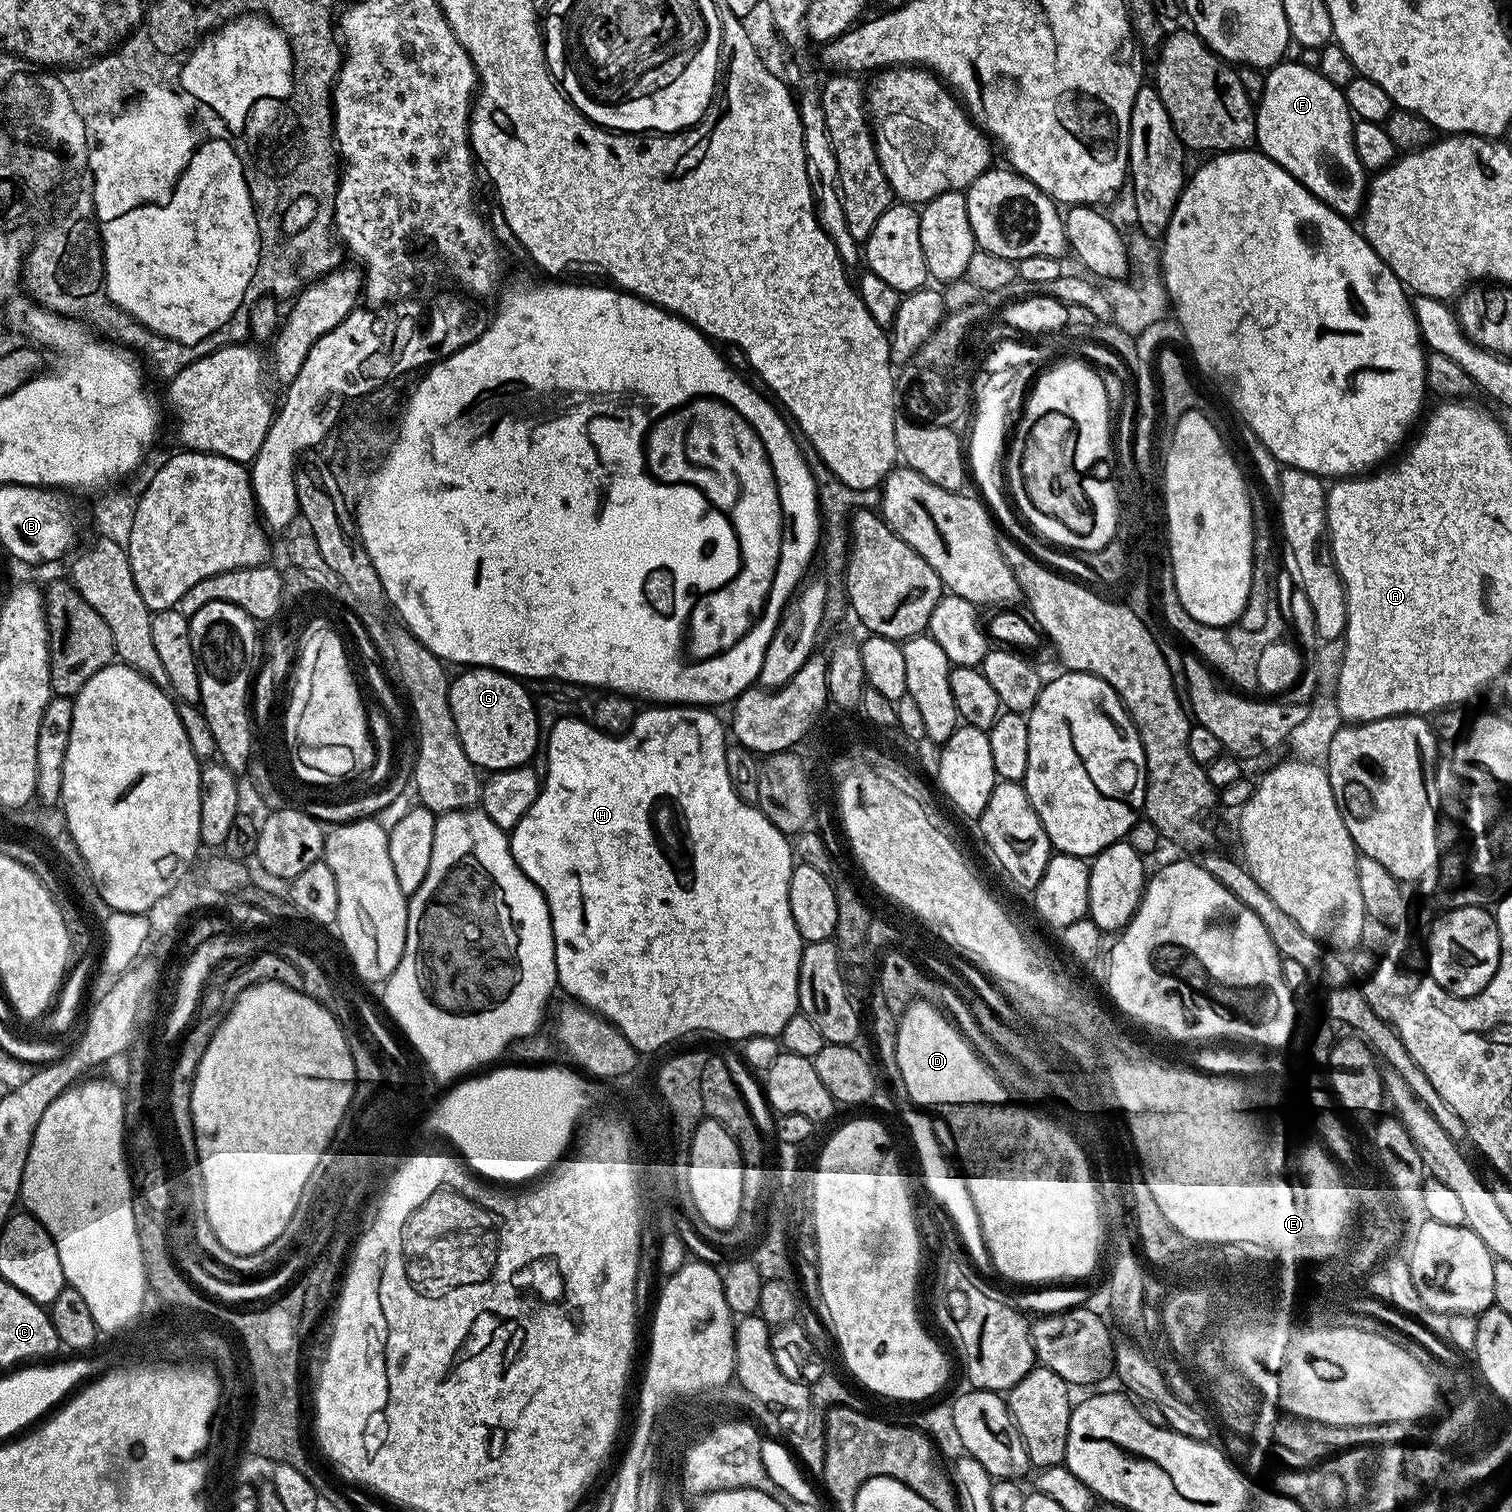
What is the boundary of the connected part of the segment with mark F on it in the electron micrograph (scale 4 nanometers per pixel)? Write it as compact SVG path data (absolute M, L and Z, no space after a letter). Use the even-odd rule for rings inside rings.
M1281 62L1267 69L1264 77L1265 86L1261 98L1255 105L1256 138L1255 147L1264 155L1282 166L1293 178L1310 190L1326 206L1330 206L1339 216L1345 218L1359 217L1364 206L1366 195L1366 170L1358 162L1354 150L1352 125L1354 117L1344 97L1344 89L1326 82L1315 67L1304 64Z

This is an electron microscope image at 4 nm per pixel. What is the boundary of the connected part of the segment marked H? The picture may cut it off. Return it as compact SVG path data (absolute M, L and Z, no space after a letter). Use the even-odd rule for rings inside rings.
M648 706L648 707L645 707L645 708L648 708L648 709L646 709L646 710L645 710L645 712L644 712L644 709L643 709L643 710L640 710L640 711L637 711L637 714L636 714L636 720L635 720L635 721L634 721L634 723L632 723L632 726L631 726L631 728L629 728L629 729L628 729L628 731L627 731L627 732L625 732L625 733L623 733L623 734L621 734L621 735L619 735L619 736L612 736L612 735L611 735L611 734L610 734L610 733L609 733L609 732L600 732L600 731L599 731L599 730L597 730L597 728L595 728L595 726L593 726L593 725L592 725L592 724L591 724L591 722L589 722L589 721L588 721L588 720L587 720L587 719L584 719L584 720L575 720L575 718L576 718L576 716L575 716L575 715L572 715L572 714L571 714L571 715L565 715L565 716L564 716L564 717L563 717L563 718L560 718L560 719L557 719L557 720L556 720L556 721L555 721L555 724L554 724L554 726L553 726L553 728L552 728L552 729L550 729L550 731L549 731L549 732L547 732L547 734L546 734L546 748L547 748L547 744L548 744L548 773L547 773L547 772L546 772L546 771L545 771L545 772L544 772L544 773L543 773L543 776L542 776L542 783L541 783L541 785L540 785L540 793L539 793L539 794L538 794L538 798L537 798L537 799L536 799L536 801L535 801L535 802L534 802L534 806L530 806L530 810L526 810L526 818L522 818L522 822L518 822L518 826L517 826L517 827L516 827L516 828L513 828L513 829L511 829L511 832L510 832L510 843L511 843L511 845L512 845L512 857L514 857L514 858L515 858L515 859L516 859L516 861L517 861L517 862L518 862L518 866L519 866L519 867L520 867L520 869L521 869L521 870L522 870L522 871L524 871L524 873L525 873L525 874L526 874L526 878L530 878L530 882L534 882L534 886L538 886L538 890L539 890L539 891L540 891L540 893L541 893L541 894L543 894L543 896L544 896L544 901L546 901L546 902L547 902L547 904L548 904L548 913L549 913L549 914L550 914L550 922L551 922L551 923L552 923L552 933L553 933L553 934L554 934L554 958L555 958L555 959L556 959L556 979L557 979L557 981L558 981L558 984L559 984L559 987L560 987L560 988L561 988L561 989L562 989L562 992L563 992L563 988L564 988L564 993L563 993L563 995L564 995L564 996L565 996L565 997L568 997L568 998L571 998L571 999L573 999L573 1000L575 1000L575 1001L576 1001L576 1003L577 1003L577 1004L583 1004L583 1005L584 1005L584 1007L586 1007L586 1008L590 1008L590 1009L592 1009L592 1011L593 1011L593 1012L595 1012L595 1013L596 1013L596 1015L597 1015L597 1016L603 1016L603 1017L604 1017L604 1019L605 1019L605 1020L609 1020L609 1022L611 1022L611 1024L613 1024L613 1025L614 1025L614 1027L615 1027L615 1028L617 1028L617 1030L618 1030L618 1031L620 1031L620 1033L622 1033L622 1035L624 1035L624 1036L625 1036L625 1038L626 1038L626 1039L627 1039L627 1040L629 1040L629 1041L630 1041L630 1042L631 1042L631 1044L633 1044L633 1045L634 1045L634 1046L635 1046L635 1048L636 1048L636 1051L637 1051L637 1053L640 1053L640 1054L644 1054L644 1052L656 1052L656 1051L658 1051L658 1050L659 1050L659 1048L660 1048L660 1047L662 1047L662 1046L663 1046L663 1044L668 1044L668 1043L670 1043L670 1042L671 1042L671 1040L676 1040L676 1039L678 1039L678 1038L679 1038L679 1036L688 1036L688 1035L690 1035L690 1034L691 1034L691 1032L713 1032L713 1034L714 1034L714 1035L716 1035L716 1036L725 1036L725 1038L726 1038L726 1039L728 1039L728 1040L737 1040L737 1042L743 1042L743 1041L746 1041L746 1040L748 1040L748 1039L750 1039L750 1037L751 1037L751 1036L774 1036L774 1037L779 1037L779 1035L780 1035L780 1032L781 1032L781 1031L782 1031L782 1030L783 1030L783 1029L784 1029L784 1027L785 1027L785 1026L786 1026L786 1022L790 1022L790 1018L791 1018L791 1017L792 1017L792 1016L794 1016L794 1015L797 1015L797 1012L798 1012L798 1009L799 1009L799 1006L800 1006L800 999L799 999L799 998L798 998L798 974L799 974L799 973L800 973L800 956L801 956L801 955L802 955L802 953L804 953L804 945L805 945L805 941L803 941L803 940L801 940L801 938L800 938L800 935L799 935L799 934L798 934L798 926L794 926L794 914L790 914L790 898L789 898L789 897L788 897L788 883L789 883L789 882L790 882L790 878L791 878L791 877L792 877L792 870L793 870L793 867L794 867L794 848L793 848L793 845L792 845L792 844L791 844L791 843L790 843L790 840L789 840L789 837L788 837L788 836L787 836L787 835L785 835L785 833L783 833L783 832L779 832L779 831L778 831L778 830L777 830L777 828L776 828L776 827L775 827L775 826L774 826L774 825L772 825L772 824L771 824L771 822L770 822L770 821L769 821L769 820L768 820L768 819L766 819L766 817L765 817L765 816L764 816L764 813L763 813L763 812L761 812L761 811L760 811L760 809L759 809L759 807L756 807L756 806L753 806L753 805L752 805L752 804L751 804L751 803L748 803L748 802L746 802L746 801L744 801L744 800L740 800L740 798L739 798L739 796L738 796L738 794L737 794L737 793L736 793L736 792L735 792L735 788L734 788L734 786L733 786L733 785L732 785L732 782L731 782L731 778L730 778L730 774L728 774L728 773L727 773L727 747L726 747L726 741L725 741L725 742L724 742L724 732L725 732L725 736L726 736L726 724L725 724L725 721L724 721L724 724L723 724L723 722L722 722L722 721L720 721L720 720L719 720L719 718L718 718L718 717L716 717L716 716L715 716L715 714L714 714L714 713L712 713L712 712L715 712L715 711L712 711L712 710L709 710L709 709L708 709L708 708L707 708L707 707L704 707L704 706Z

